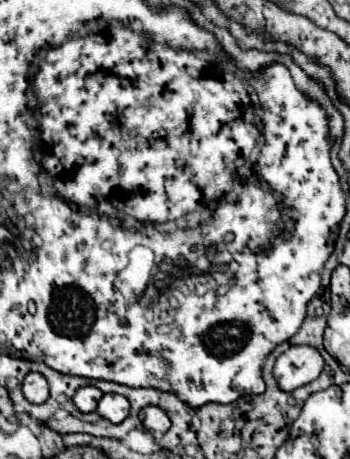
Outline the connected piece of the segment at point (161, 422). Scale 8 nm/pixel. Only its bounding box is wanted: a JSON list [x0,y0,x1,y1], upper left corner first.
[140,406,170,432]

